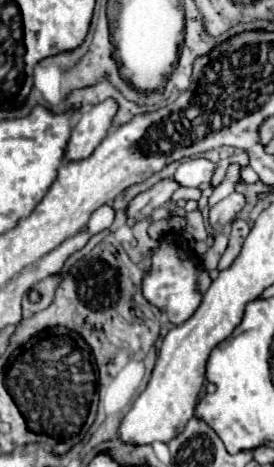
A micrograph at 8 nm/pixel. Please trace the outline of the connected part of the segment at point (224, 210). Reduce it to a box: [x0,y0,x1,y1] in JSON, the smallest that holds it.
[208,194,244,230]

